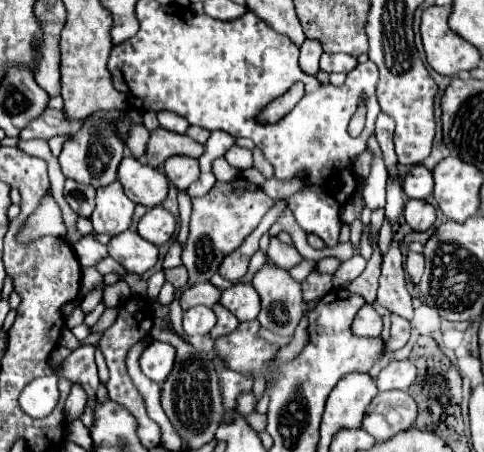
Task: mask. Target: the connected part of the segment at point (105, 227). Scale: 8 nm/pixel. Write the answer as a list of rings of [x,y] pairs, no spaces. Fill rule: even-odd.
[[[113,182],[105,190],[97,190],[97,208],[91,216],[97,234],[117,236],[131,228],[135,204],[123,194],[121,184]]]

